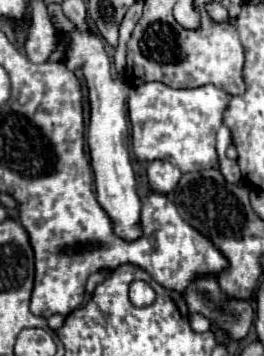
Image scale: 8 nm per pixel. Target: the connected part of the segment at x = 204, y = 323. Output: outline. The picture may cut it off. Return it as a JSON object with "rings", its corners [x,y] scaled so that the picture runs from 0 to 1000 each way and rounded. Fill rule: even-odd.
{"rings":[[[723,882],[720,907],[727,913],[727,924],[750,935],[780,933],[799,924],[795,902],[758,882]]]}

